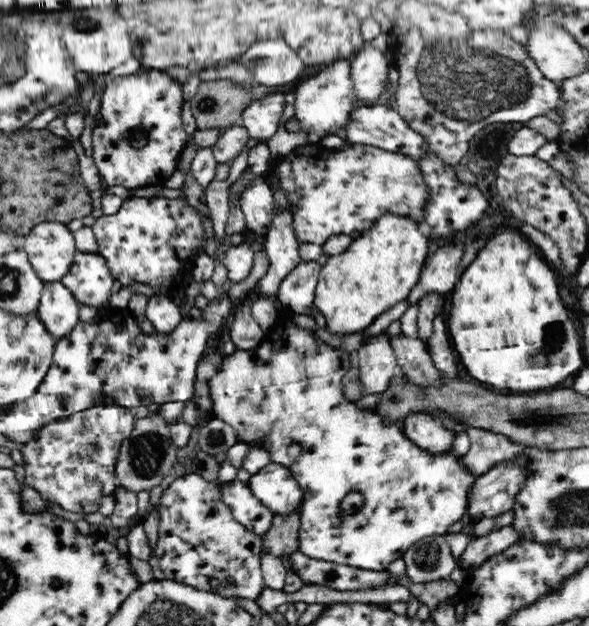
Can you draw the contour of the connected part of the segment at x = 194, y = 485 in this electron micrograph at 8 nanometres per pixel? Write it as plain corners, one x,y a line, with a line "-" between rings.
194,473
176,478
163,492
158,503
158,511
158,540
152,558
148,560
153,568
154,580
176,581
228,598
257,598
262,585
265,584
260,562
263,537
233,517
229,506
221,499
221,485
216,480
210,481

